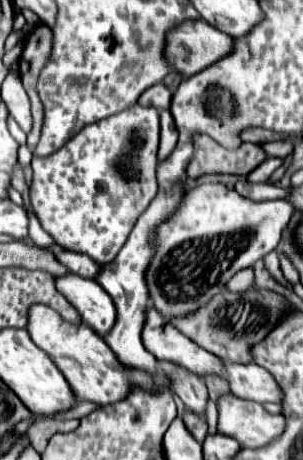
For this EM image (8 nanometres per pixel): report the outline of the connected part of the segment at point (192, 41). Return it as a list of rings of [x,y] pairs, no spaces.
[[[198,19],[198,21],[188,21],[186,25],[178,25],[170,35],[168,35],[168,51],[166,57],[170,59],[170,63],[174,65],[174,69],[178,73],[182,73],[184,77],[196,75],[198,71],[214,65],[216,61],[220,61],[222,57],[230,55],[234,49],[234,39],[222,31],[218,31],[216,27],[208,25],[206,21]]]

